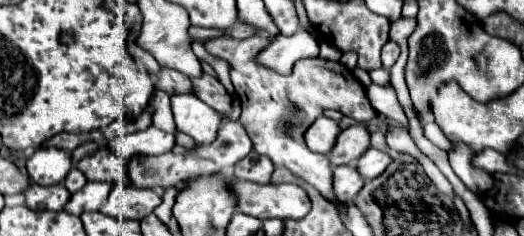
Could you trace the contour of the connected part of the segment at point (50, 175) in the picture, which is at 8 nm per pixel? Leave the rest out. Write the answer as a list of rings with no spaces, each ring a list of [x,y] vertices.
[[[38,148],[26,162],[26,170],[32,182],[40,186],[60,184],[72,168],[72,152],[60,148]]]

